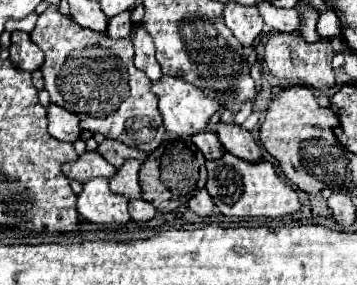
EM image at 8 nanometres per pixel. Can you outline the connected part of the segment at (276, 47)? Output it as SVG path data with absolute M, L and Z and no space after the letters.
M300 32L298 34L270 34L264 44L264 62L266 68L284 80L300 82L312 88L328 88L334 86L334 70L332 70L334 50L328 38L320 38L318 42L306 42Z

